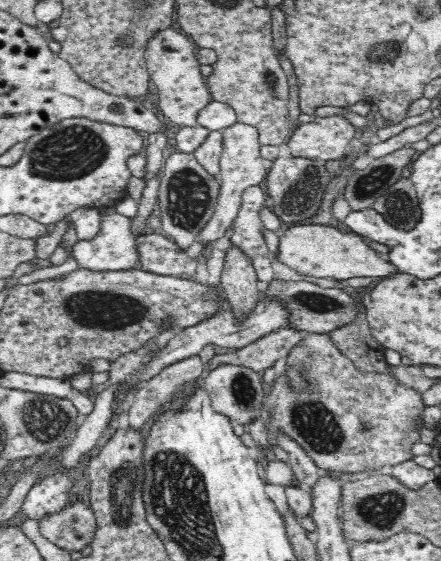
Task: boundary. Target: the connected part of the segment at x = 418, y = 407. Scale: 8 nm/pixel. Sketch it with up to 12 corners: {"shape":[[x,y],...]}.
{"shape":[[305,334],[267,388],[273,427],[321,470],[413,460],[419,392]]}

